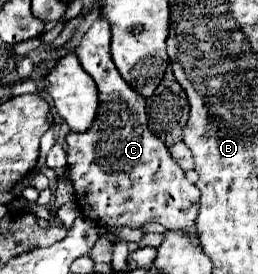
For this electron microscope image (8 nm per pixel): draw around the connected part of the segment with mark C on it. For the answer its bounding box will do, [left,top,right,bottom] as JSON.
[65,16,199,230]

